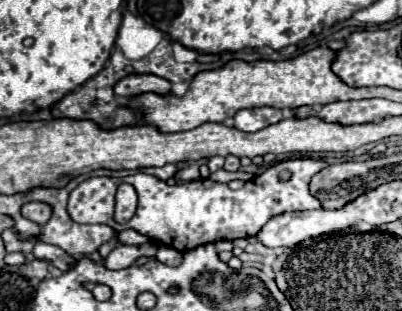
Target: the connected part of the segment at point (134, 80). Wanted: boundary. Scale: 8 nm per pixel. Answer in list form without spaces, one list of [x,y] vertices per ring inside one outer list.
[[[129,74],[115,84],[117,96],[131,98],[131,96],[137,96],[143,92],[167,94],[167,92],[171,92],[171,82],[167,82],[155,74]]]

